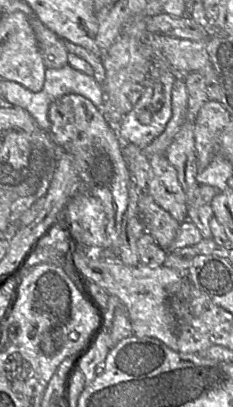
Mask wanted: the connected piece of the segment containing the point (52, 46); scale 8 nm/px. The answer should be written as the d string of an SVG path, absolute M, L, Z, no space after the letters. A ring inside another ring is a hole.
M36 16L29 17L35 33L38 48L44 65L48 69L61 69L68 65L69 53L65 41L47 28Z

